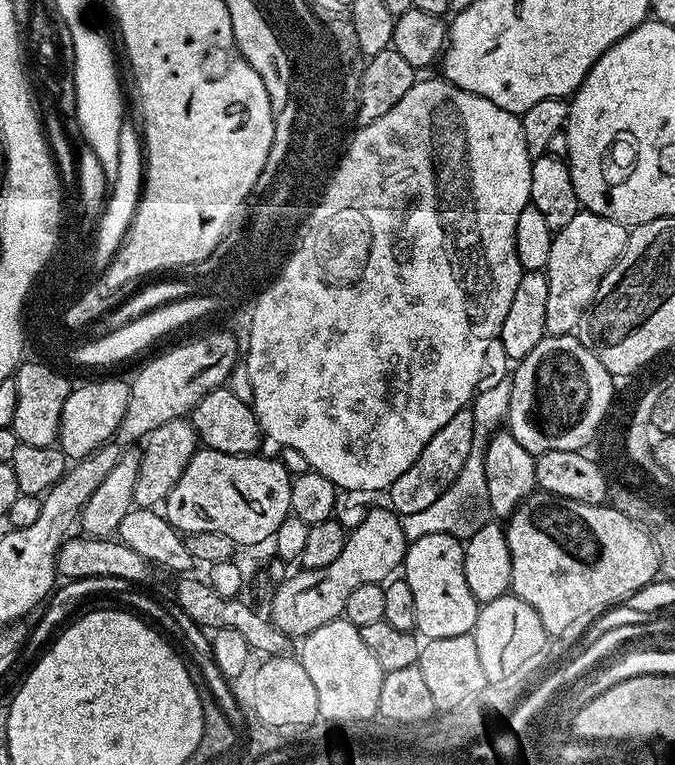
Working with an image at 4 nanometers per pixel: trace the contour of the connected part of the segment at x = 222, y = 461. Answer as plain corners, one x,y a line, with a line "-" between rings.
201,447
164,500
163,517
181,534
217,532
226,534
237,546
276,534
292,510
292,476
282,461
264,455
222,454
213,448

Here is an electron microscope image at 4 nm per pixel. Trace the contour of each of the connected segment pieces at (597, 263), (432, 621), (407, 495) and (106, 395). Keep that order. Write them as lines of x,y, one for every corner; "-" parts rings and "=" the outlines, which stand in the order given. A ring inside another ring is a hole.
582,210
574,214
568,225
562,226
552,237
550,246
550,262
546,269
548,278
548,293
546,297
546,333
550,336
571,336
580,325
582,314
594,302
594,294
598,294
598,286
602,286
602,278
618,262
622,250
626,250
629,229
623,224
614,222
610,218
602,218
602,214
594,214
=
426,534
411,541
404,553
402,579
414,593
416,632
425,641
458,638
458,634
469,634
475,629
480,604
474,594
470,594
470,586
466,586
464,544
457,537
450,534
=
467,407
454,414
454,417
450,418
445,426
442,426
437,434
430,438
413,466
410,466
410,469
406,470
401,477
396,478
386,490
386,497
388,496
389,500
387,503
396,515
403,518
410,514
418,514
445,493
457,480
467,458
474,450
475,432
473,412
471,407
=
92,380
89,384
77,383
62,406
58,447
69,461
84,460
91,452
109,443
120,429
128,405
129,381

